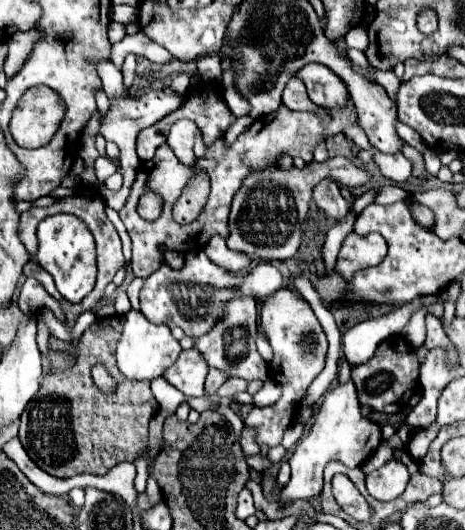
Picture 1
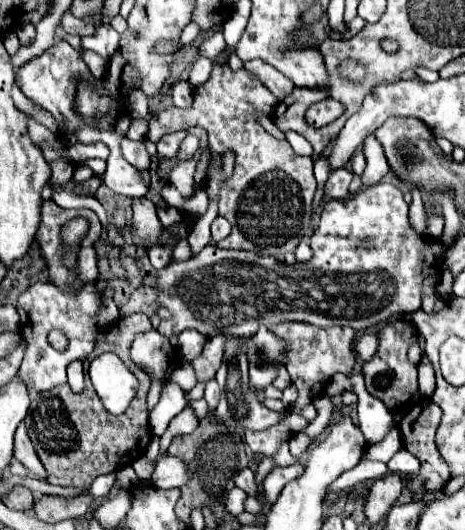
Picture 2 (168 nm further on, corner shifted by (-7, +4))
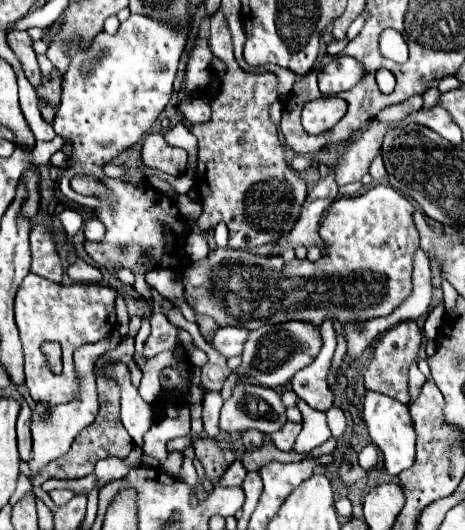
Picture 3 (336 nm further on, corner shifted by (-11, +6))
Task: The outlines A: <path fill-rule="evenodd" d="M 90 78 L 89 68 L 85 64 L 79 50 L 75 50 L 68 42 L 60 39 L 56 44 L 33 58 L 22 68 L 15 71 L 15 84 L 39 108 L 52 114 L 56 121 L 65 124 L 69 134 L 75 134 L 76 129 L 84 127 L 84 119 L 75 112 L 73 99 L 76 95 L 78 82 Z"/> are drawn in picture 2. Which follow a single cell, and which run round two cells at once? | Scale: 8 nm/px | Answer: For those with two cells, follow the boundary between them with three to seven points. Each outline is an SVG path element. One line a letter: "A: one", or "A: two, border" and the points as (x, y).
A: one

